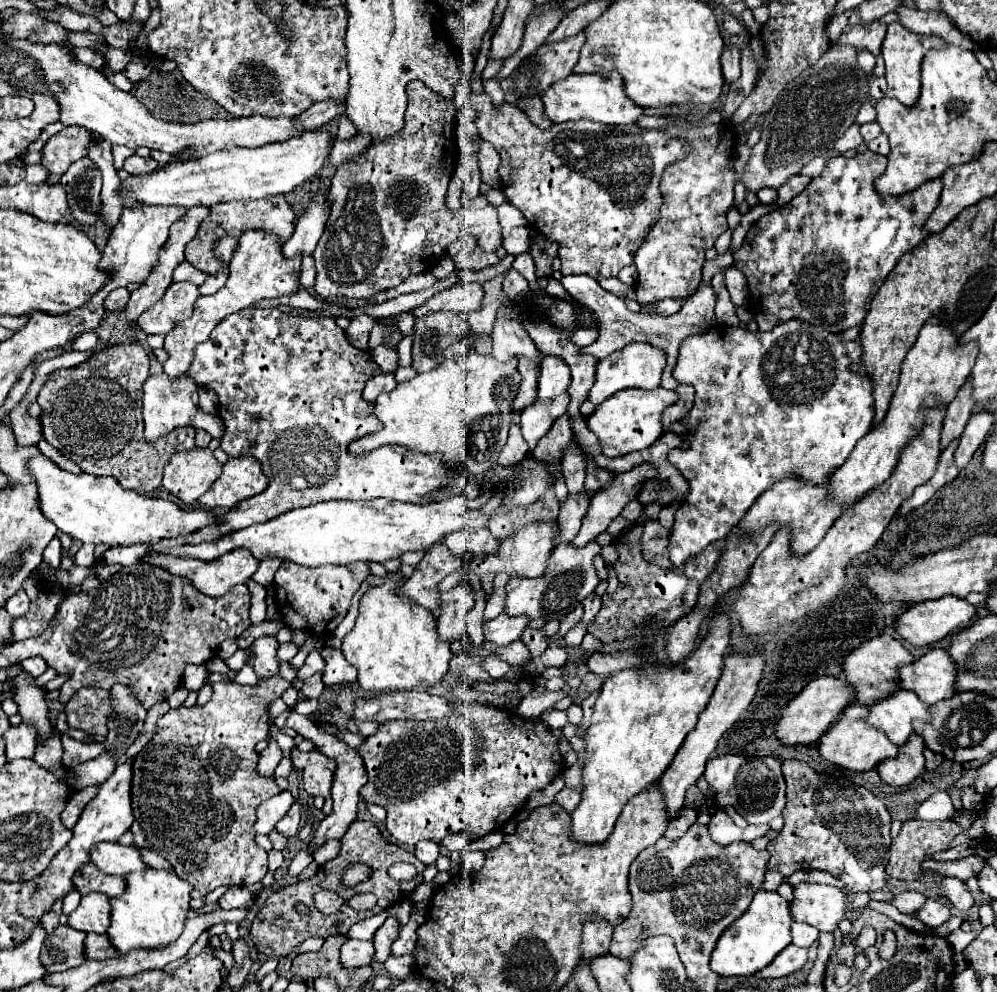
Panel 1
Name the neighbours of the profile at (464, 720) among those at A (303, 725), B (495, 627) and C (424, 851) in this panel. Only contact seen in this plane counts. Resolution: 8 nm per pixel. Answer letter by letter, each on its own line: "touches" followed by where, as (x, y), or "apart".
A: touches (365, 771)
B: apart
C: touches (425, 839)

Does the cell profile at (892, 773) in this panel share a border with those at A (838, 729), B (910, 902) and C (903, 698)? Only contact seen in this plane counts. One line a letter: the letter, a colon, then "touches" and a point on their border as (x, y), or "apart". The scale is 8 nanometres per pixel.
A: touches (888, 758)
B: apart
C: touches (907, 740)

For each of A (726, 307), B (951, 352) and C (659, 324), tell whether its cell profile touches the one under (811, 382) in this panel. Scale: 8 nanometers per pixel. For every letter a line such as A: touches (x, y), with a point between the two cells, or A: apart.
A: touches (728, 324)
B: touches (850, 453)
C: touches (687, 336)

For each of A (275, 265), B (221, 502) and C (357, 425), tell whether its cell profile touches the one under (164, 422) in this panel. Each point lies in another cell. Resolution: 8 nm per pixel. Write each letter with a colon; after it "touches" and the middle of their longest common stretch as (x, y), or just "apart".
A: touches (171, 378)
B: apart
C: touches (223, 425)

